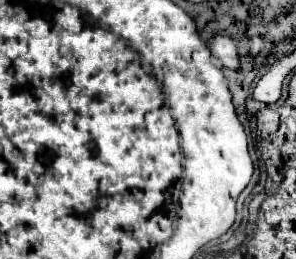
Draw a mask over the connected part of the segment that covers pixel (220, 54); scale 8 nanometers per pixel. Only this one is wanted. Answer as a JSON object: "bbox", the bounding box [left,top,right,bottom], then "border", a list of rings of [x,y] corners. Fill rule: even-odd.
{"bbox":[208,37,240,71],"border":[[[214,37],[208,41],[208,47],[212,51],[212,57],[228,69],[238,71],[240,69],[240,55],[236,51],[236,43],[230,37]]]}

